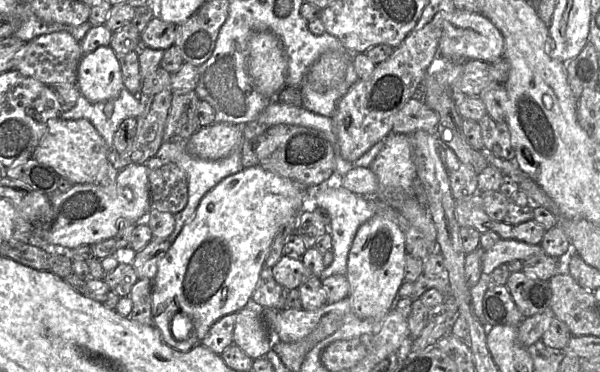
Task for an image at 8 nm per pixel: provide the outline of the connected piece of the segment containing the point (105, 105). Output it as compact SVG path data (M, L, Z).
M123 88L113 100L91 103L79 95L75 106L61 113L65 120L87 119L103 138L109 151L113 151L113 137L119 124L126 118L137 118L142 113L138 95L132 95Z

